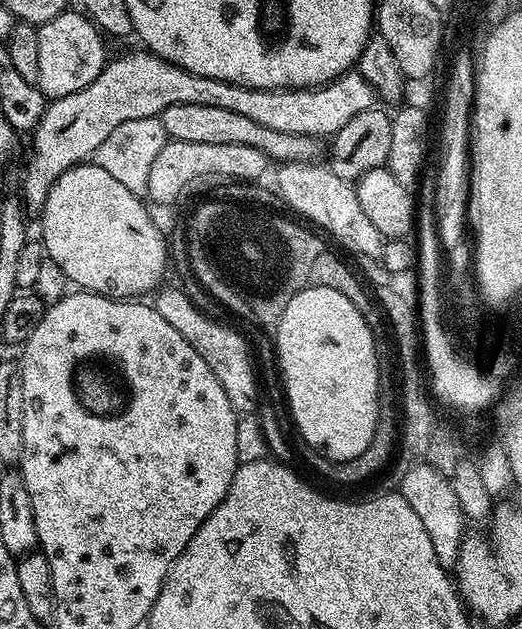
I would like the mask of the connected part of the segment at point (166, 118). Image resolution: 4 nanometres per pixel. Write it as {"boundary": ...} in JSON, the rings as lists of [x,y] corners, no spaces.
{"boundary":[[[176,103],[176,107],[168,107],[160,114],[164,131],[171,141],[184,143],[240,143],[246,147],[256,147],[264,151],[271,162],[288,161],[313,162],[318,153],[319,138],[308,135],[288,135],[288,131],[271,131],[268,127],[260,127],[260,123],[252,123],[245,115],[236,111],[227,111],[221,107],[203,107],[201,103]]]}

